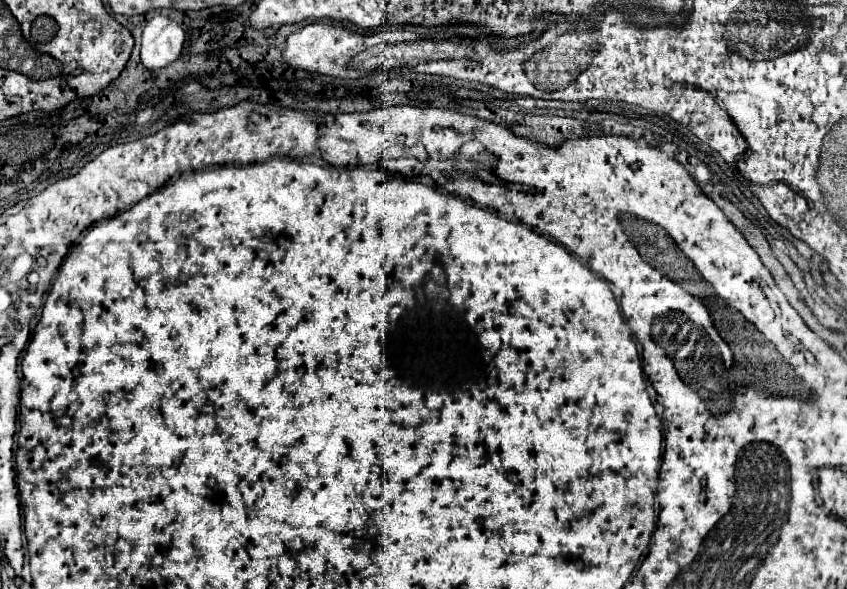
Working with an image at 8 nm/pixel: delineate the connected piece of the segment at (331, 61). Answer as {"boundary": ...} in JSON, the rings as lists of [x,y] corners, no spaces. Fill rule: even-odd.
{"boundary":[[[313,23],[313,25],[305,25],[303,29],[291,33],[285,41],[285,49],[281,51],[281,61],[287,67],[293,69],[301,69],[301,71],[309,71],[309,73],[319,73],[319,75],[329,75],[329,77],[347,77],[347,79],[357,79],[361,73],[347,69],[347,63],[353,55],[381,45],[381,43],[391,43],[397,45],[397,31],[379,31],[375,35],[357,35],[347,31],[345,27],[337,27],[337,25],[325,25],[325,23]]]}

